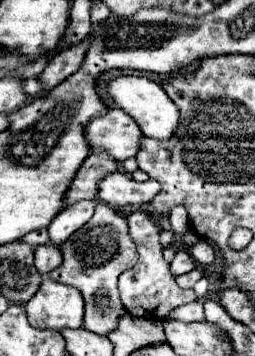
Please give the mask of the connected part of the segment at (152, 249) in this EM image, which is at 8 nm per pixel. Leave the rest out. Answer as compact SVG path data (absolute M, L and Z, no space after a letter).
M136 211L136 213L130 213L128 225L130 225L130 235L138 247L140 257L138 257L138 263L120 277L120 283L118 283L120 299L122 299L122 305L126 307L126 311L134 317L146 315L148 319L164 319L170 309L196 301L198 295L194 293L194 289L180 289L174 283L174 277L162 257L164 247L158 239L160 227L152 221L152 217L146 211Z

